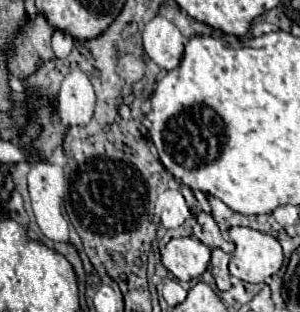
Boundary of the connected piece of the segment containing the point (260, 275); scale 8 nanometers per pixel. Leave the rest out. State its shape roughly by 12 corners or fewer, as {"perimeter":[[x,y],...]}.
{"perimeter":[[232,227],[234,277],[262,283],[282,267],[272,235]]}

